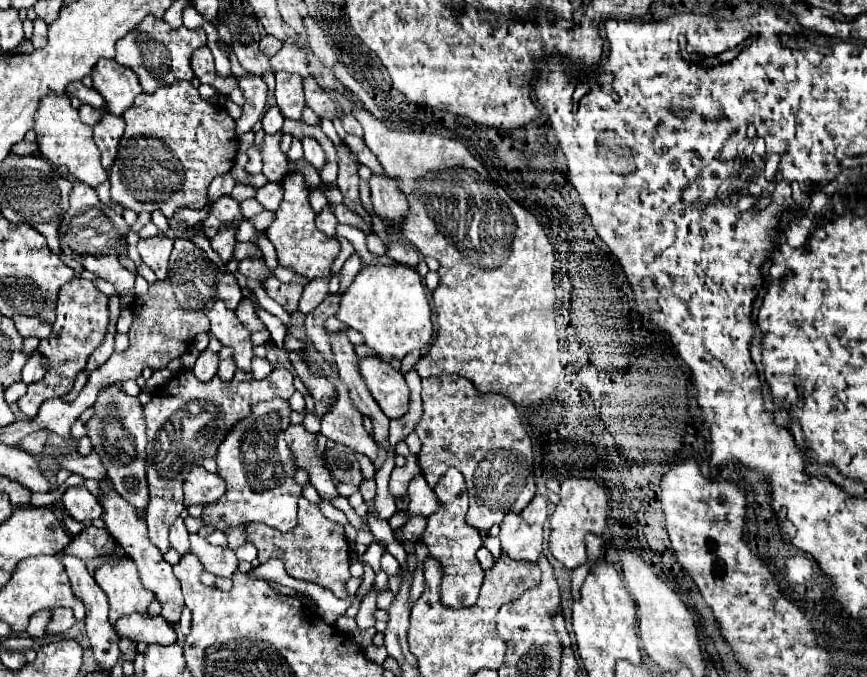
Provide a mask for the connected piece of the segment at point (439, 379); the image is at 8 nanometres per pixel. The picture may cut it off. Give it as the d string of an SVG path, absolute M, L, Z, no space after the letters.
M457 374L425 378L421 398L423 418L417 426L417 434L423 442L423 448L417 460L429 488L435 488L435 484L447 472L447 468L455 466L463 474L469 488L471 508L467 512L467 524L471 524L477 530L489 530L493 524L501 524L507 512L521 512L523 506L527 506L535 496L533 444L519 420L513 400L503 394L479 394L471 386L471 382L467 382L467 378Z

